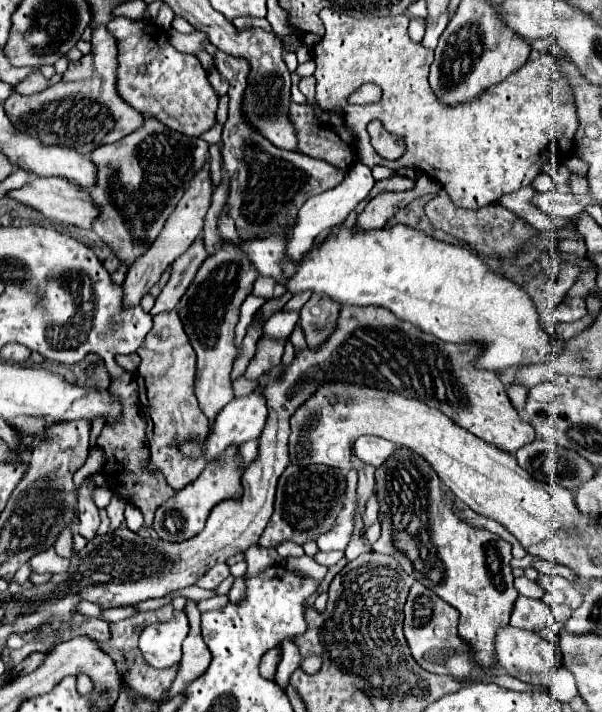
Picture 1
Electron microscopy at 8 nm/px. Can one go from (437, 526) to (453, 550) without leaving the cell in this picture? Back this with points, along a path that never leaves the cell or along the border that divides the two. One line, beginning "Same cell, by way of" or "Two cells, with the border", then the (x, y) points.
Same cell, by way of (458, 544)

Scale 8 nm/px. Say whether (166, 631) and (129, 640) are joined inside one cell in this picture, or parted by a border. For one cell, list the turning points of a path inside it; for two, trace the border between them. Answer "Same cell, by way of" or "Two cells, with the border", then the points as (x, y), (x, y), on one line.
Two cells, with the border (174, 612), (172, 620), (157, 622), (142, 629), (142, 634), (139, 638), (139, 648), (145, 660), (155, 668), (163, 669), (180, 663)

